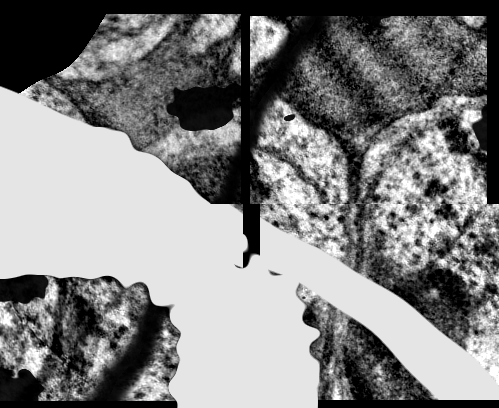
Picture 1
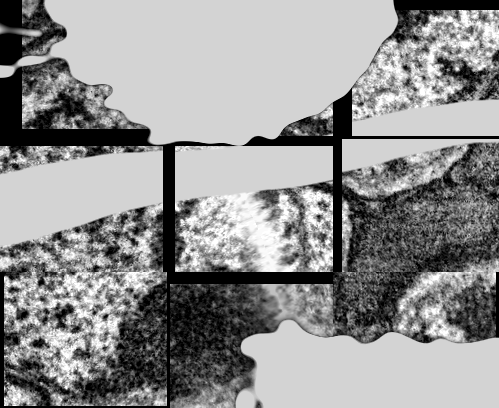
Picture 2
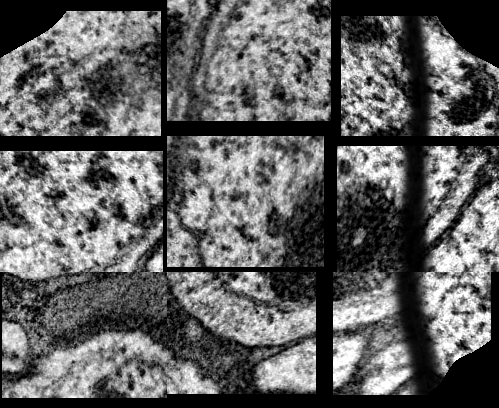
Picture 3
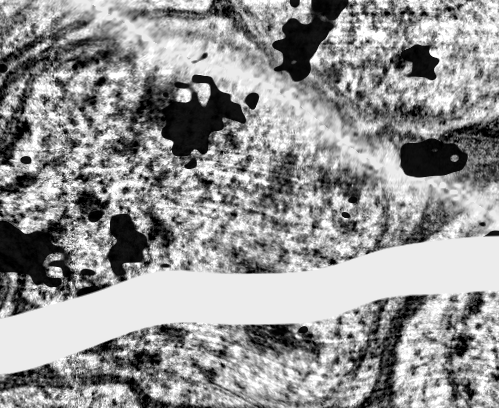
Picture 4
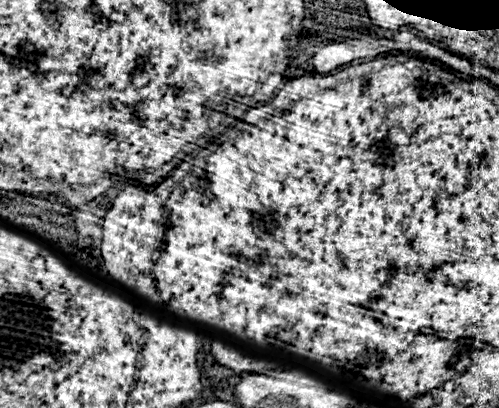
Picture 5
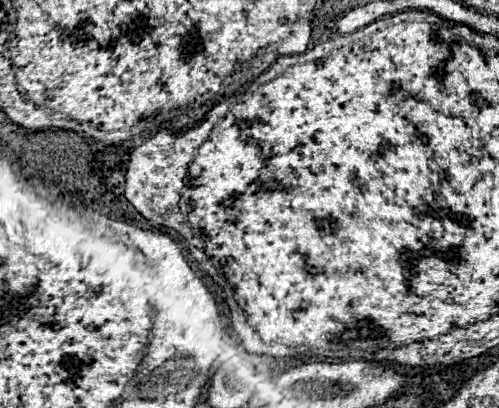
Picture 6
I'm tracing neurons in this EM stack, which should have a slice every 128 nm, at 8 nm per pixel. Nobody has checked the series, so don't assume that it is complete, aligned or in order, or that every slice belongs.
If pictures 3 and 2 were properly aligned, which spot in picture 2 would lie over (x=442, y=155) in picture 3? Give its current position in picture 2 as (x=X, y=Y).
(x=31, y=358)

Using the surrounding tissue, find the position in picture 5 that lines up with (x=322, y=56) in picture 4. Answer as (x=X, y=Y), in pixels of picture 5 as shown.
(x=194, y=123)

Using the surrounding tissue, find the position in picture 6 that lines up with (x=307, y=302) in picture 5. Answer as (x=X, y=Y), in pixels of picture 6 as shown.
(x=338, y=236)

